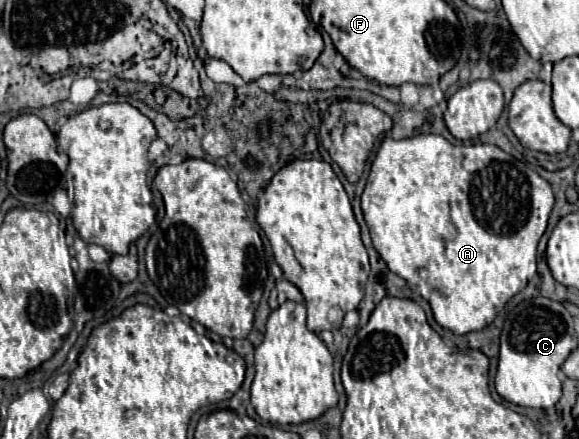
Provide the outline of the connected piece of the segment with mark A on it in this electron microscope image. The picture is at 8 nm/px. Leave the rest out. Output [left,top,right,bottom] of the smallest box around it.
[362,133,554,335]

